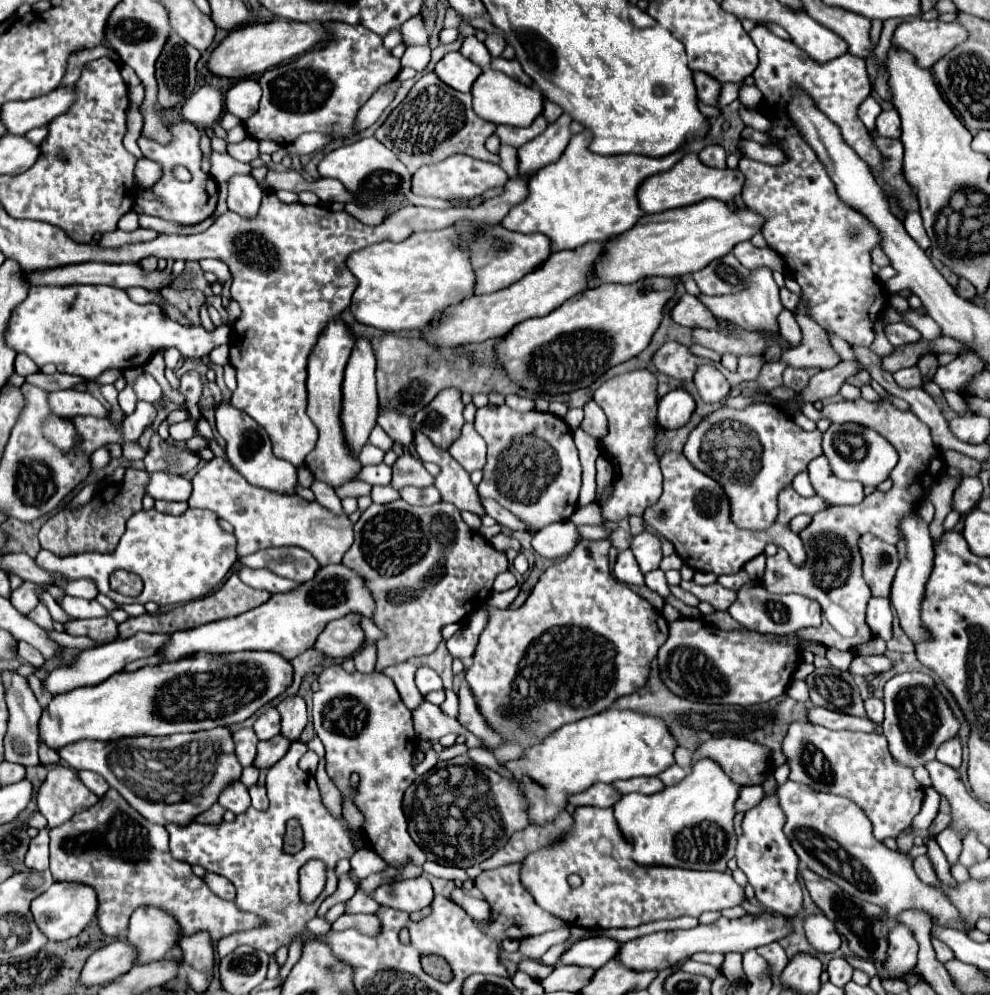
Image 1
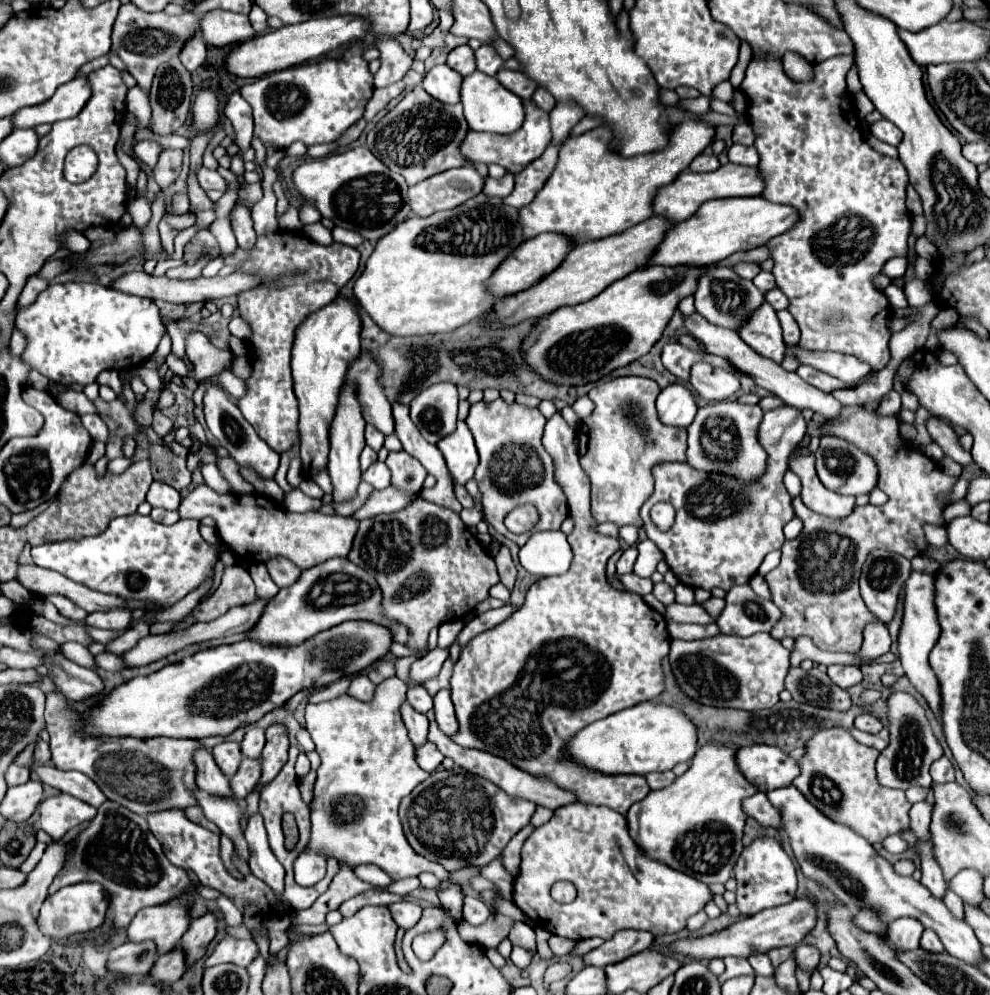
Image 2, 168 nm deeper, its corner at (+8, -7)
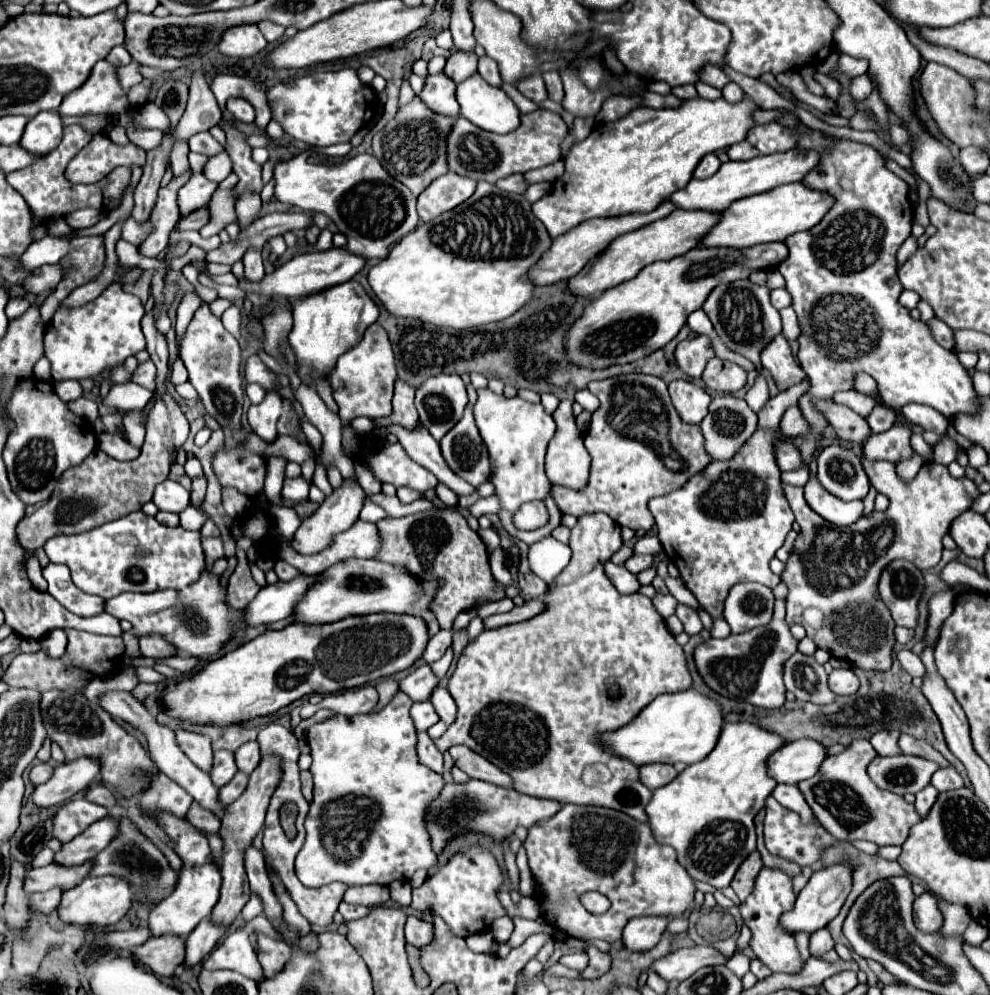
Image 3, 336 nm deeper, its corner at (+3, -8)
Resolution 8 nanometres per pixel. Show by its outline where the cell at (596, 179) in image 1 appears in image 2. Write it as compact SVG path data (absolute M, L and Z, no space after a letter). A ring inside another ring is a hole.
M683 121L669 131L669 143L657 151L637 157L619 157L609 151L611 133L605 127L569 137L559 149L559 159L535 199L519 211L525 239L539 233L567 235L573 245L623 233L649 219L651 199L661 185L671 183L713 141L715 129L703 121Z

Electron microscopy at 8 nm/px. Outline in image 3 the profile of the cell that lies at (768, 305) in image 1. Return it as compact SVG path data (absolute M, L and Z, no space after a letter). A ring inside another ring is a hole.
M782 334L776 336L762 350L762 366L770 372L772 380L776 382L776 388L780 392L788 390L794 384L800 384L806 378L806 374L802 372L802 368L794 360L794 356L790 352L790 346L788 346L788 342Z

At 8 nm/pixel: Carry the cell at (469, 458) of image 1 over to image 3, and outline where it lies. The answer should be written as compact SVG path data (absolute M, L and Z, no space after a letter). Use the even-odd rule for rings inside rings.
M470 404L466 406L462 420L440 440L440 446L450 470L474 488L490 478L490 458L476 428Z

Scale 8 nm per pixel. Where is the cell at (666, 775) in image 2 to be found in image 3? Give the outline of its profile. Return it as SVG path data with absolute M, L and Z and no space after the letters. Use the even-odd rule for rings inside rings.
M644 764L638 770L642 784L650 790L656 790L676 778L676 770L670 764Z

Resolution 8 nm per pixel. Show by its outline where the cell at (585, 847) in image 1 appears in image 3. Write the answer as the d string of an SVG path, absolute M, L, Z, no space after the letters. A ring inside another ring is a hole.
M564 804L558 814L528 830L524 848L534 880L546 890L546 900L540 900L542 916L548 924L576 938L600 938L612 944L620 940L622 928L630 918L680 918L694 900L694 880L678 864L674 848L658 844L648 824L642 824L618 810ZM632 828L638 834L638 842L634 850L634 872L630 874ZM588 890L604 894L612 902L610 910L602 916L586 912L580 904L580 894Z

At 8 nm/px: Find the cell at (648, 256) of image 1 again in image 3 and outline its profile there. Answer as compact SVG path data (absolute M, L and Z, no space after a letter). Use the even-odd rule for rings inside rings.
M802 182L784 184L770 192L756 194L750 198L736 200L730 208L722 212L722 222L712 228L712 232L702 240L700 246L732 246L732 248L748 248L762 242L784 242L788 236L814 228L828 208L832 208L834 198L828 192L818 192L806 188Z

